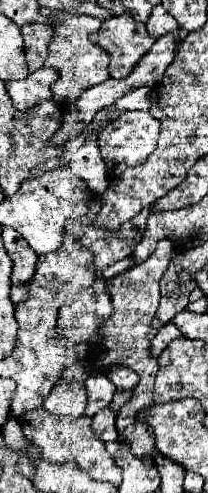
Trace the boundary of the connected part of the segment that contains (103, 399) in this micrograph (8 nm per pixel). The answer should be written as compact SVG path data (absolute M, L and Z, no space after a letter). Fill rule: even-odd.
M94 371L86 381L86 395L88 395L88 407L86 415L96 415L100 409L108 407L112 403L112 397L116 393L114 383L104 375Z

